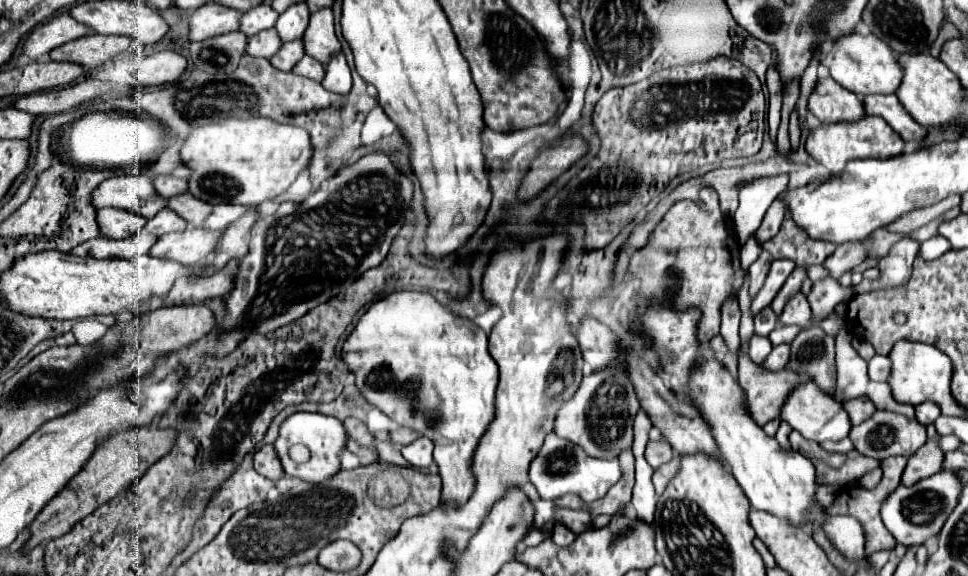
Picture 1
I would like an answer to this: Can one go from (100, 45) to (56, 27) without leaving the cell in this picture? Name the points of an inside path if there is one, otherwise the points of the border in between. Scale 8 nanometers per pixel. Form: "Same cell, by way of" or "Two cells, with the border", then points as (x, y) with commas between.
Two cells, with the border (49, 52), (61, 47), (61, 44), (81, 39), (81, 36), (86, 36), (91, 32)

